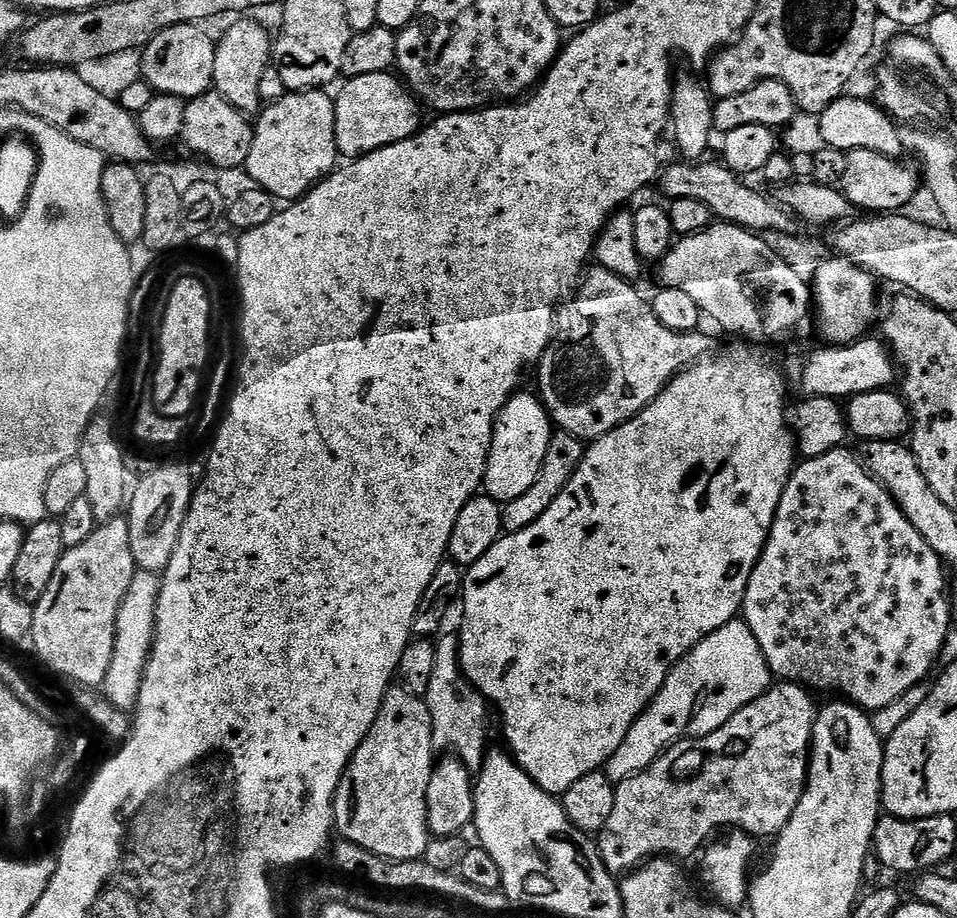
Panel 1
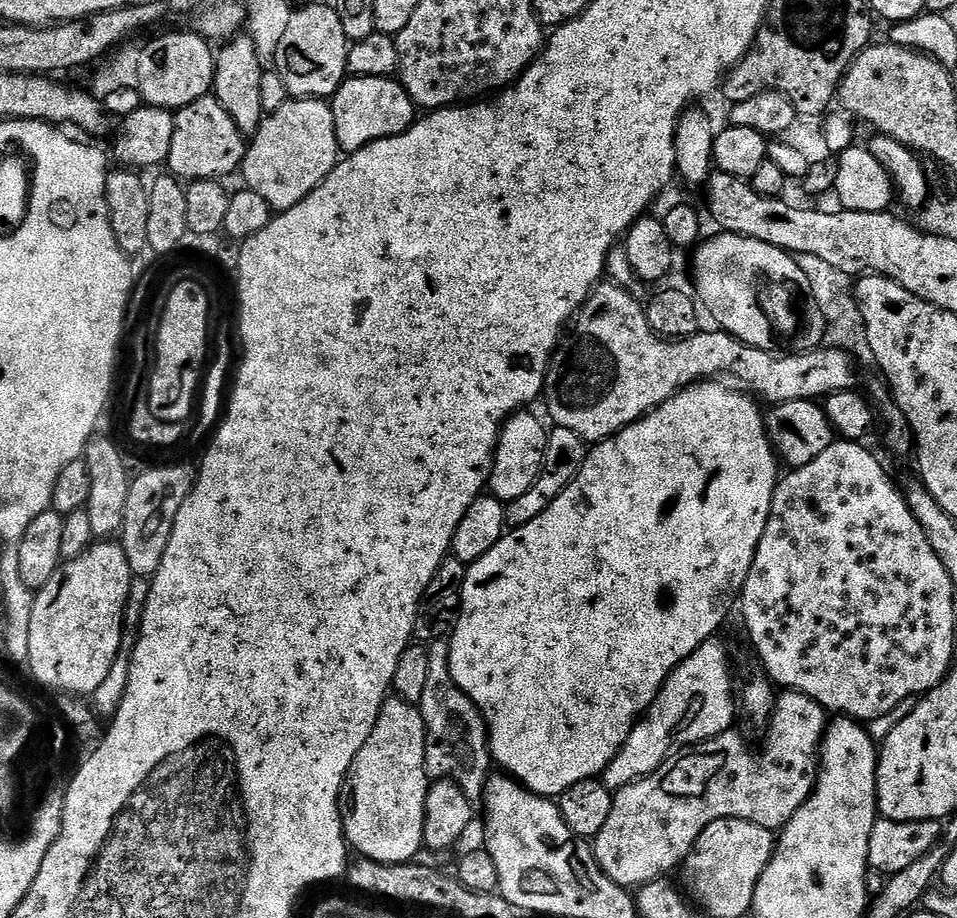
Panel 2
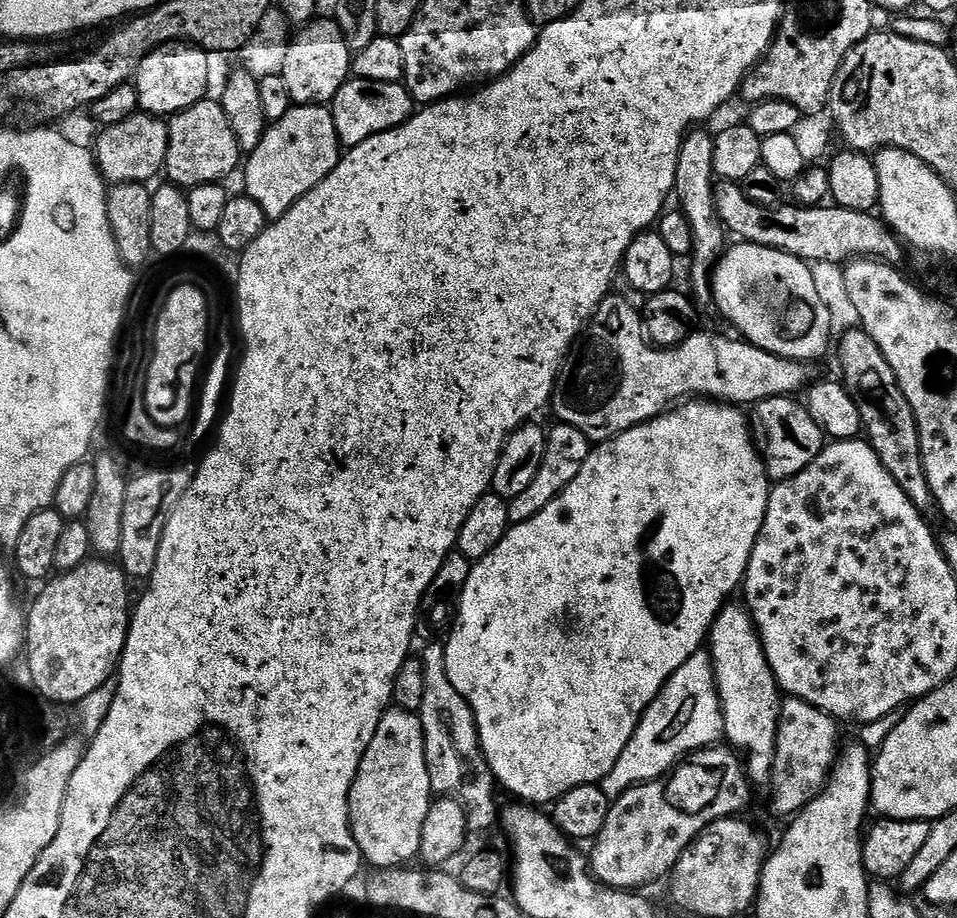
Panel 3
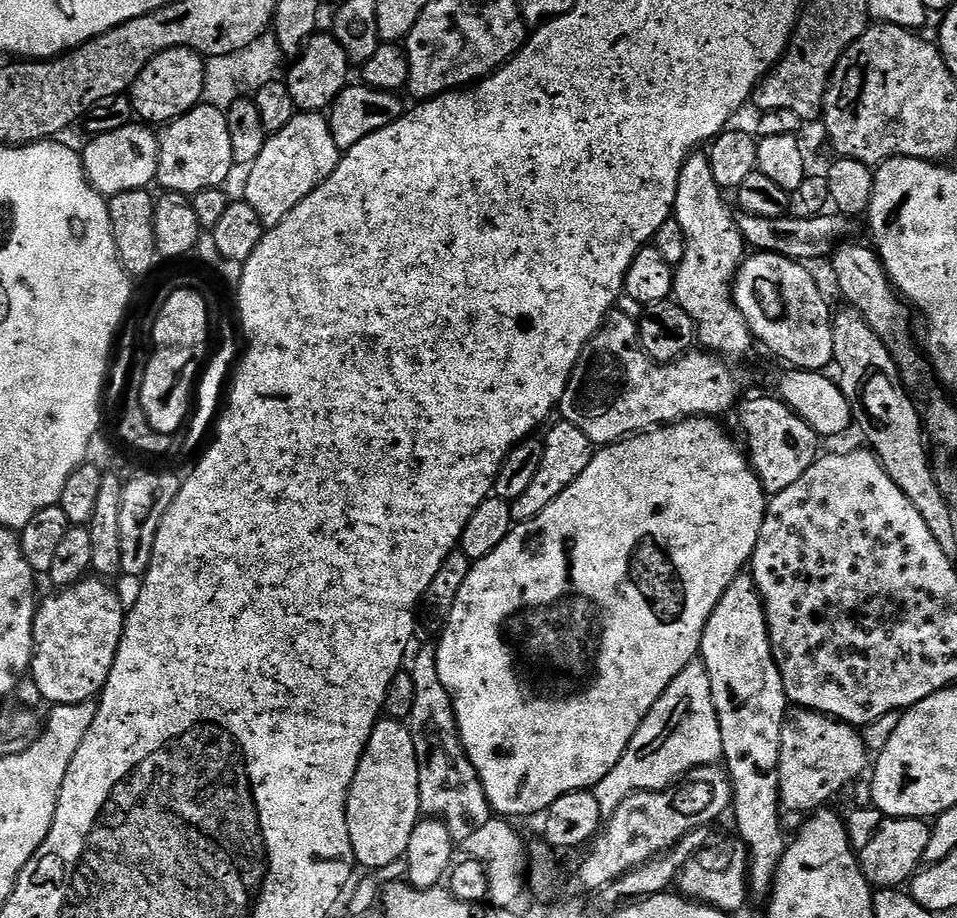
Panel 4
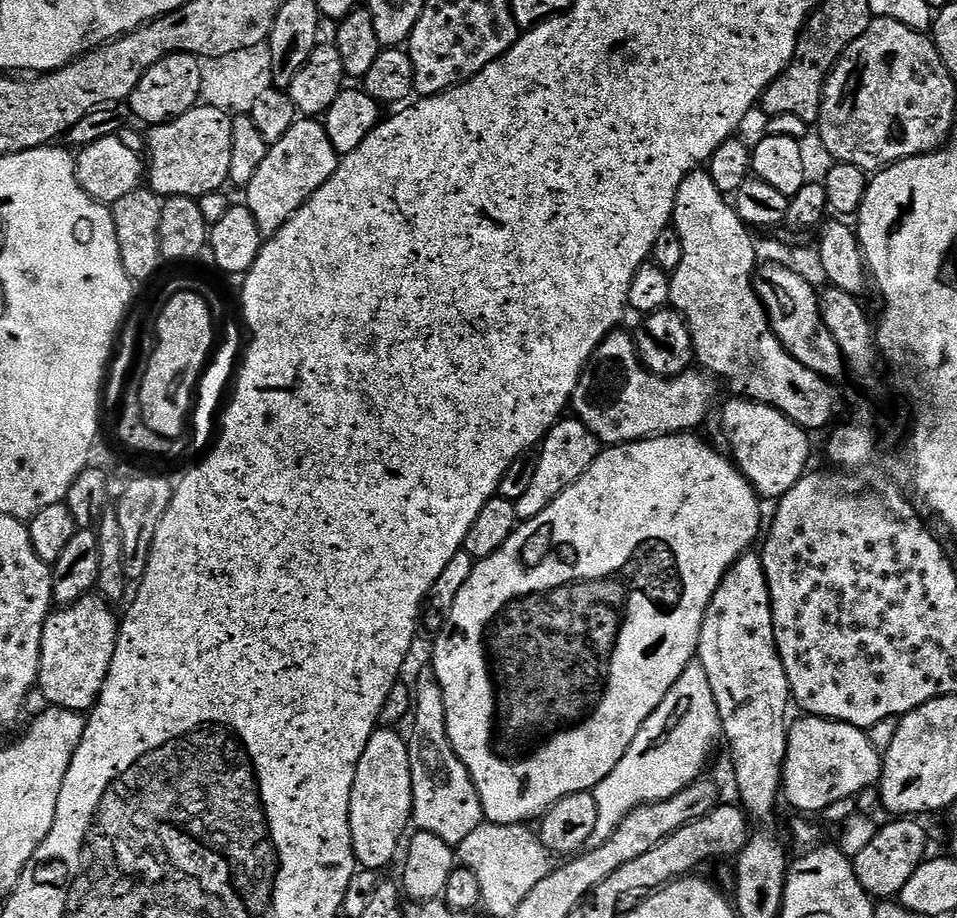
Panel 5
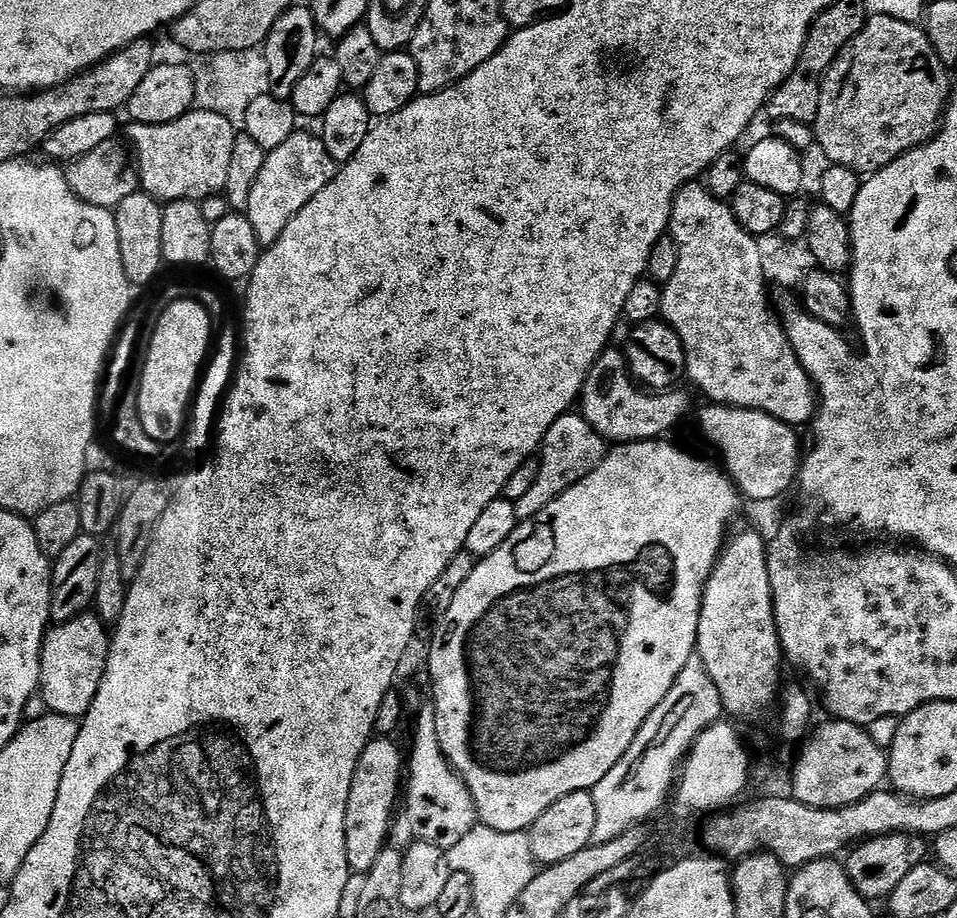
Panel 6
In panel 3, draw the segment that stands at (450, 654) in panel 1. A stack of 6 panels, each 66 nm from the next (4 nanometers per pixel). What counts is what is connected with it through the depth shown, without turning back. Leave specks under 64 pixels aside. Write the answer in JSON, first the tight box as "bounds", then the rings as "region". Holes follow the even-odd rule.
{"bounds":[418,640,498,834],"region":[[[432,640],[427,644],[423,654],[420,654],[425,685],[418,715],[423,727],[424,758],[430,772],[431,788],[433,793],[440,796],[459,796],[461,803],[468,807],[468,829],[476,834],[492,827],[496,820],[498,822],[498,808],[496,812],[494,802],[496,783],[480,753],[472,708],[454,689],[446,674],[443,643]],[[472,776],[474,779],[470,780]]]}

